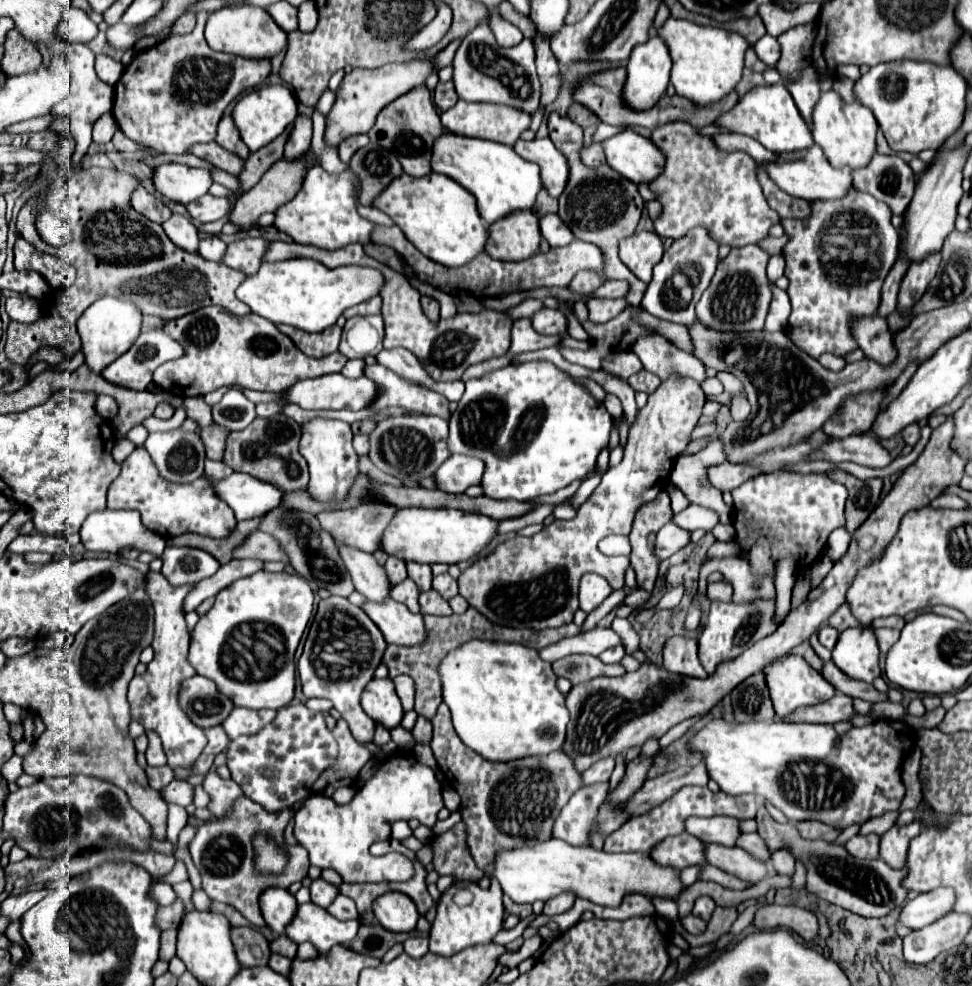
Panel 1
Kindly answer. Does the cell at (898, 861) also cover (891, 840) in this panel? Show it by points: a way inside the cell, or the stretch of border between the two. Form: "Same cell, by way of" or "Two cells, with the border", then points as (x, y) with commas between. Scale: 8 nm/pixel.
Same cell, by way of (891, 850)

